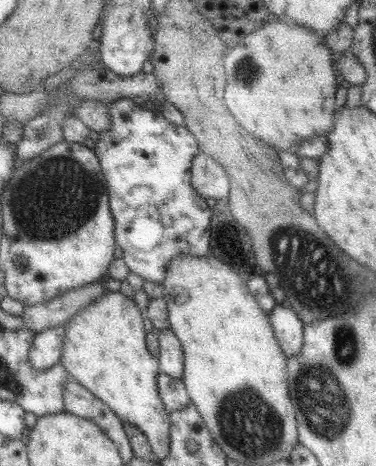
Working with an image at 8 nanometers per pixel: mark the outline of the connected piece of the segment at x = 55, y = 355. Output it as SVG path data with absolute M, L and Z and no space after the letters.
M63 326L42 329L35 333L28 350L28 363L32 369L48 369L59 362L64 343Z

